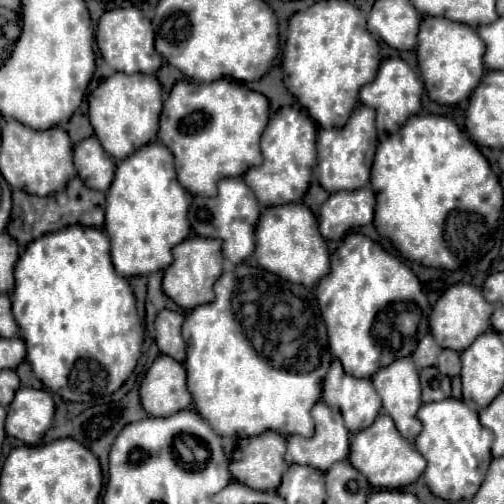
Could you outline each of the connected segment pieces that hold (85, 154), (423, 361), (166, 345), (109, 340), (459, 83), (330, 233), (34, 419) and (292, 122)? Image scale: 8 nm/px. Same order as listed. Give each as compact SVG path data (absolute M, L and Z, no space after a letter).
M91 136L75 146L75 168L89 188L107 192L113 182L115 160L101 148L99 140Z
M427 334L425 338L419 340L417 344L417 350L411 354L411 358L415 360L417 368L427 368L427 366L437 366L437 356L441 354L441 346L433 340L431 334Z
M161 310L155 318L155 340L157 346L163 354L185 362L185 342L181 338L181 324L183 324L183 316L179 312L173 310Z
M77 224L33 240L17 262L11 302L13 316L27 344L27 362L33 374L65 400L83 402L87 394L109 396L121 388L137 366L143 344L141 318L129 282L121 278L111 264L109 238L103 230Z
M431 16L423 18L419 30L417 60L419 60L419 72L425 82L425 90L433 102L451 106L461 100L467 100L473 88L477 88L481 76L485 74L483 54L485 44L477 36L475 28L451 22L447 18L431 18Z
M371 188L331 194L319 212L319 230L325 240L339 240L347 232L373 222L375 194Z
M19 388L13 404L7 410L7 422L5 432L13 438L23 440L25 444L41 444L45 432L51 428L55 414L55 402L47 390L35 390L35 388Z
M285 106L277 110L275 116L269 120L261 136L263 164L251 168L245 174L245 182L249 184L255 198L263 206L281 206L303 200L303 194L307 192L311 182L311 170L315 166L315 156L317 156L315 134L317 134L315 120L309 116L305 108L299 106Z

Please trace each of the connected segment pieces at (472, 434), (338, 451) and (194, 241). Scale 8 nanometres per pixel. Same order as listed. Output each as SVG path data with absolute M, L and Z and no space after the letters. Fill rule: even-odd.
M455 398L423 404L421 412L417 412L417 418L421 420L423 430L413 444L427 460L423 474L425 484L443 500L471 500L491 464L493 432L479 424L479 414L473 408Z
M317 402L311 410L311 416L315 420L315 436L313 438L289 436L285 460L287 460L287 464L305 464L305 466L313 466L321 472L327 472L337 460L345 460L349 456L349 430L345 428L341 414L331 410L325 402Z
M191 236L187 240L183 240L181 244L177 244L177 248L173 248L173 264L165 270L165 294L179 304L181 308L195 308L199 304L207 304L213 302L213 284L215 280L221 276L223 270L223 256L221 256L221 242L219 240L205 240L201 236ZM211 270L211 272L209 272ZM209 278L211 278L211 296L209 296Z

